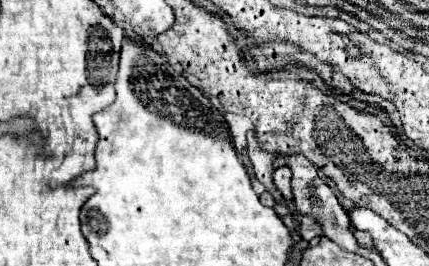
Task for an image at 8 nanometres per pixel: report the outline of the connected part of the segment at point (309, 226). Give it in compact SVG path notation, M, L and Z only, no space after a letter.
M303 215L301 217L301 237L305 241L311 241L313 237L323 237L323 229L321 229L321 225L313 217Z

